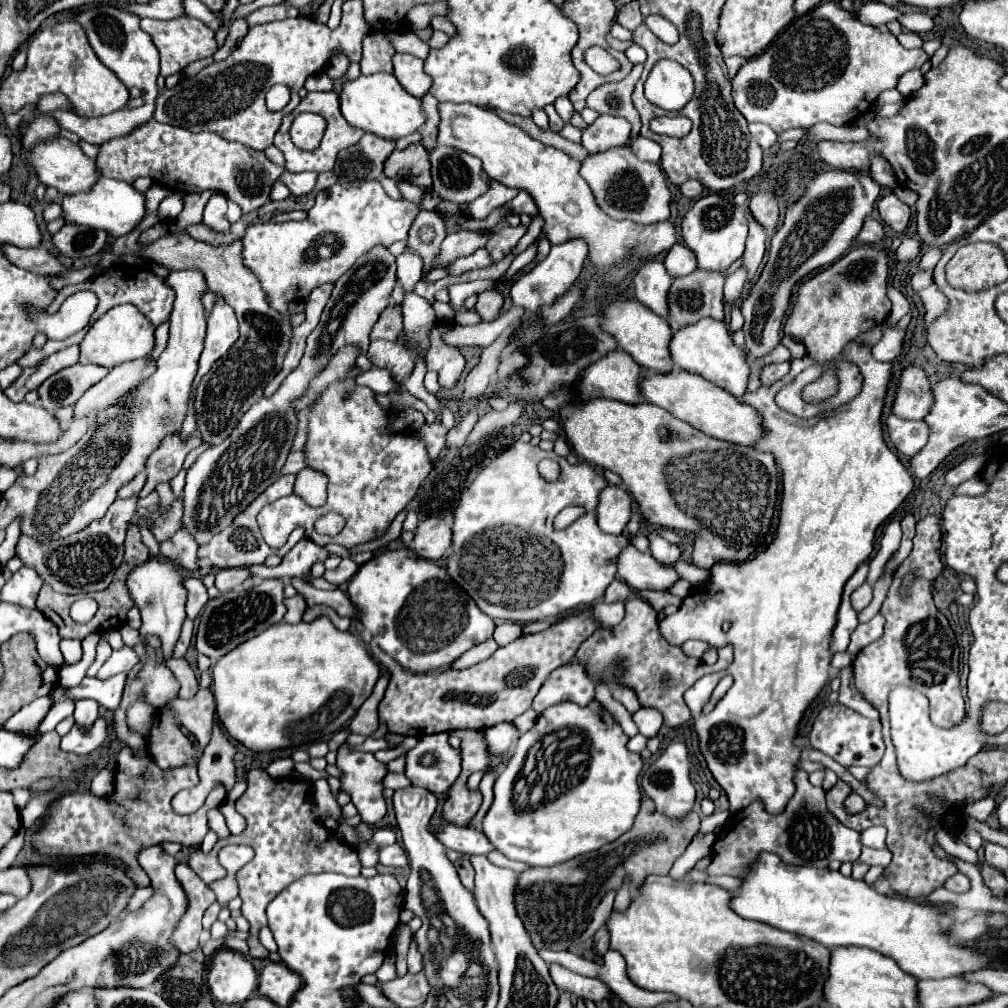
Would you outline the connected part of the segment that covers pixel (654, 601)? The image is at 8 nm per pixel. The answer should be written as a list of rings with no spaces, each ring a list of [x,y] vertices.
[[[642,590],[639,591],[641,596],[645,598],[656,611],[664,609],[666,605],[680,605],[680,599],[678,597],[668,597],[668,593],[660,593],[660,591]]]

